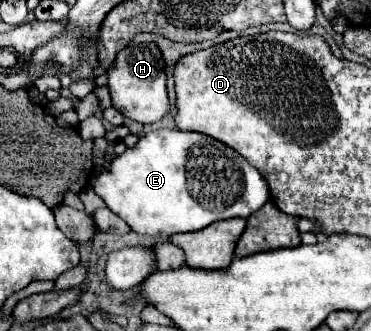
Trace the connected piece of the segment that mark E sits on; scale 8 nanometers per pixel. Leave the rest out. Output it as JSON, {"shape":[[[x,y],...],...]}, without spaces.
{"shape":[[[154,130],[144,134],[136,146],[126,148],[124,154],[116,156],[108,168],[102,170],[92,188],[134,232],[146,236],[172,236],[178,232],[202,230],[218,220],[238,216],[248,218],[270,200],[266,180],[236,150],[222,144],[220,140],[208,138],[206,134],[182,130]]]}

